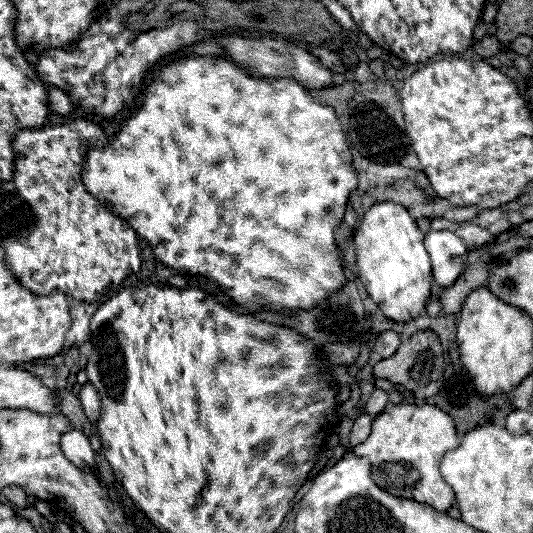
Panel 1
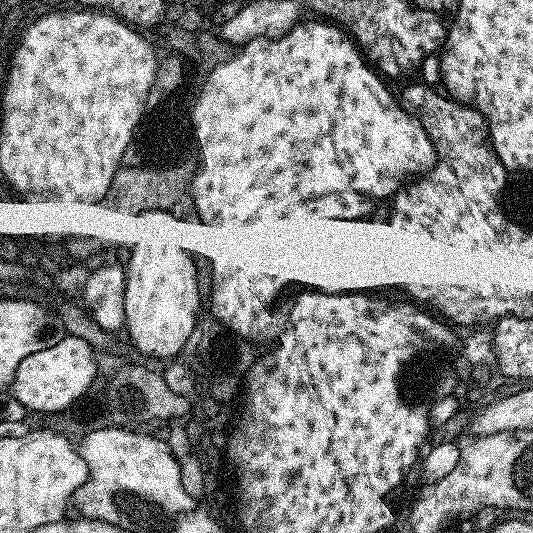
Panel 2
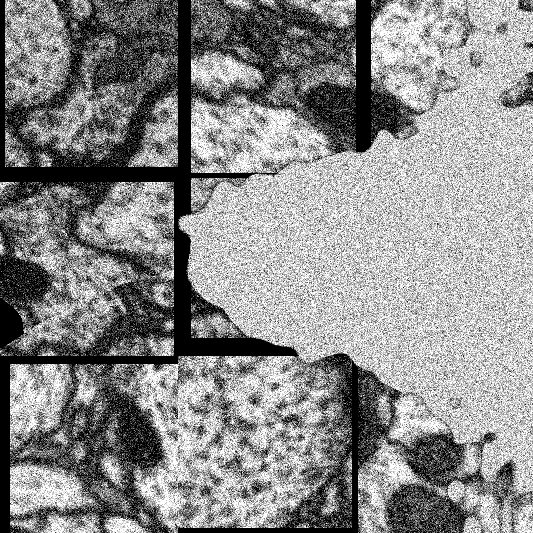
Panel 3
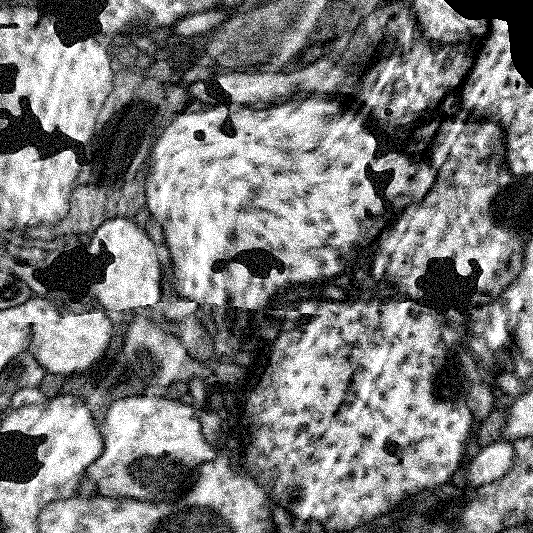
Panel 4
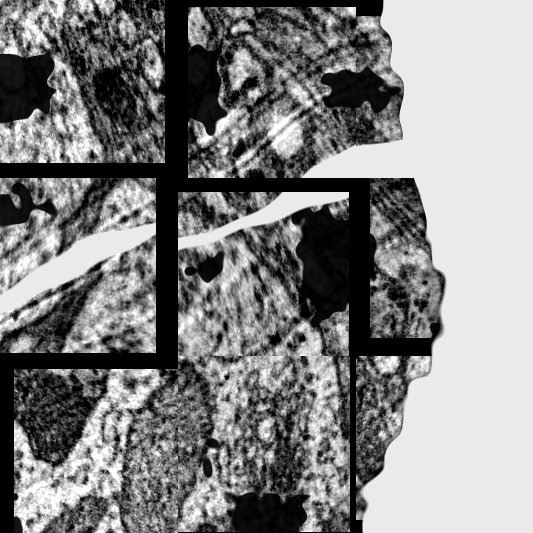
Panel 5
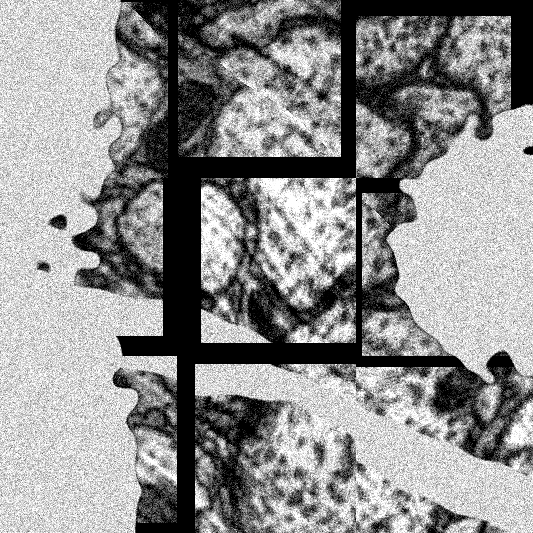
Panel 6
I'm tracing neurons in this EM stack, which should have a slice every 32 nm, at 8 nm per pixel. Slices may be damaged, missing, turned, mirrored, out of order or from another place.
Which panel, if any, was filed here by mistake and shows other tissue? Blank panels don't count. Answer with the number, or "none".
5

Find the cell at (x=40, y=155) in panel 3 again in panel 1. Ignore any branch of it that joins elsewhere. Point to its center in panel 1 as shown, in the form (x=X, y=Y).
(x=59, y=104)

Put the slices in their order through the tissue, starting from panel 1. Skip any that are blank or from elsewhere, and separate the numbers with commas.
1, 2, 3, 4, 6

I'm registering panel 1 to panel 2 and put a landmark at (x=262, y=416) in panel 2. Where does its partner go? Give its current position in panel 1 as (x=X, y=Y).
(x=290, y=380)

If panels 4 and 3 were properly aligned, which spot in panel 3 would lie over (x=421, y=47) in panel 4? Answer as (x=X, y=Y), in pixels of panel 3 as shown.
(x=74, y=92)

